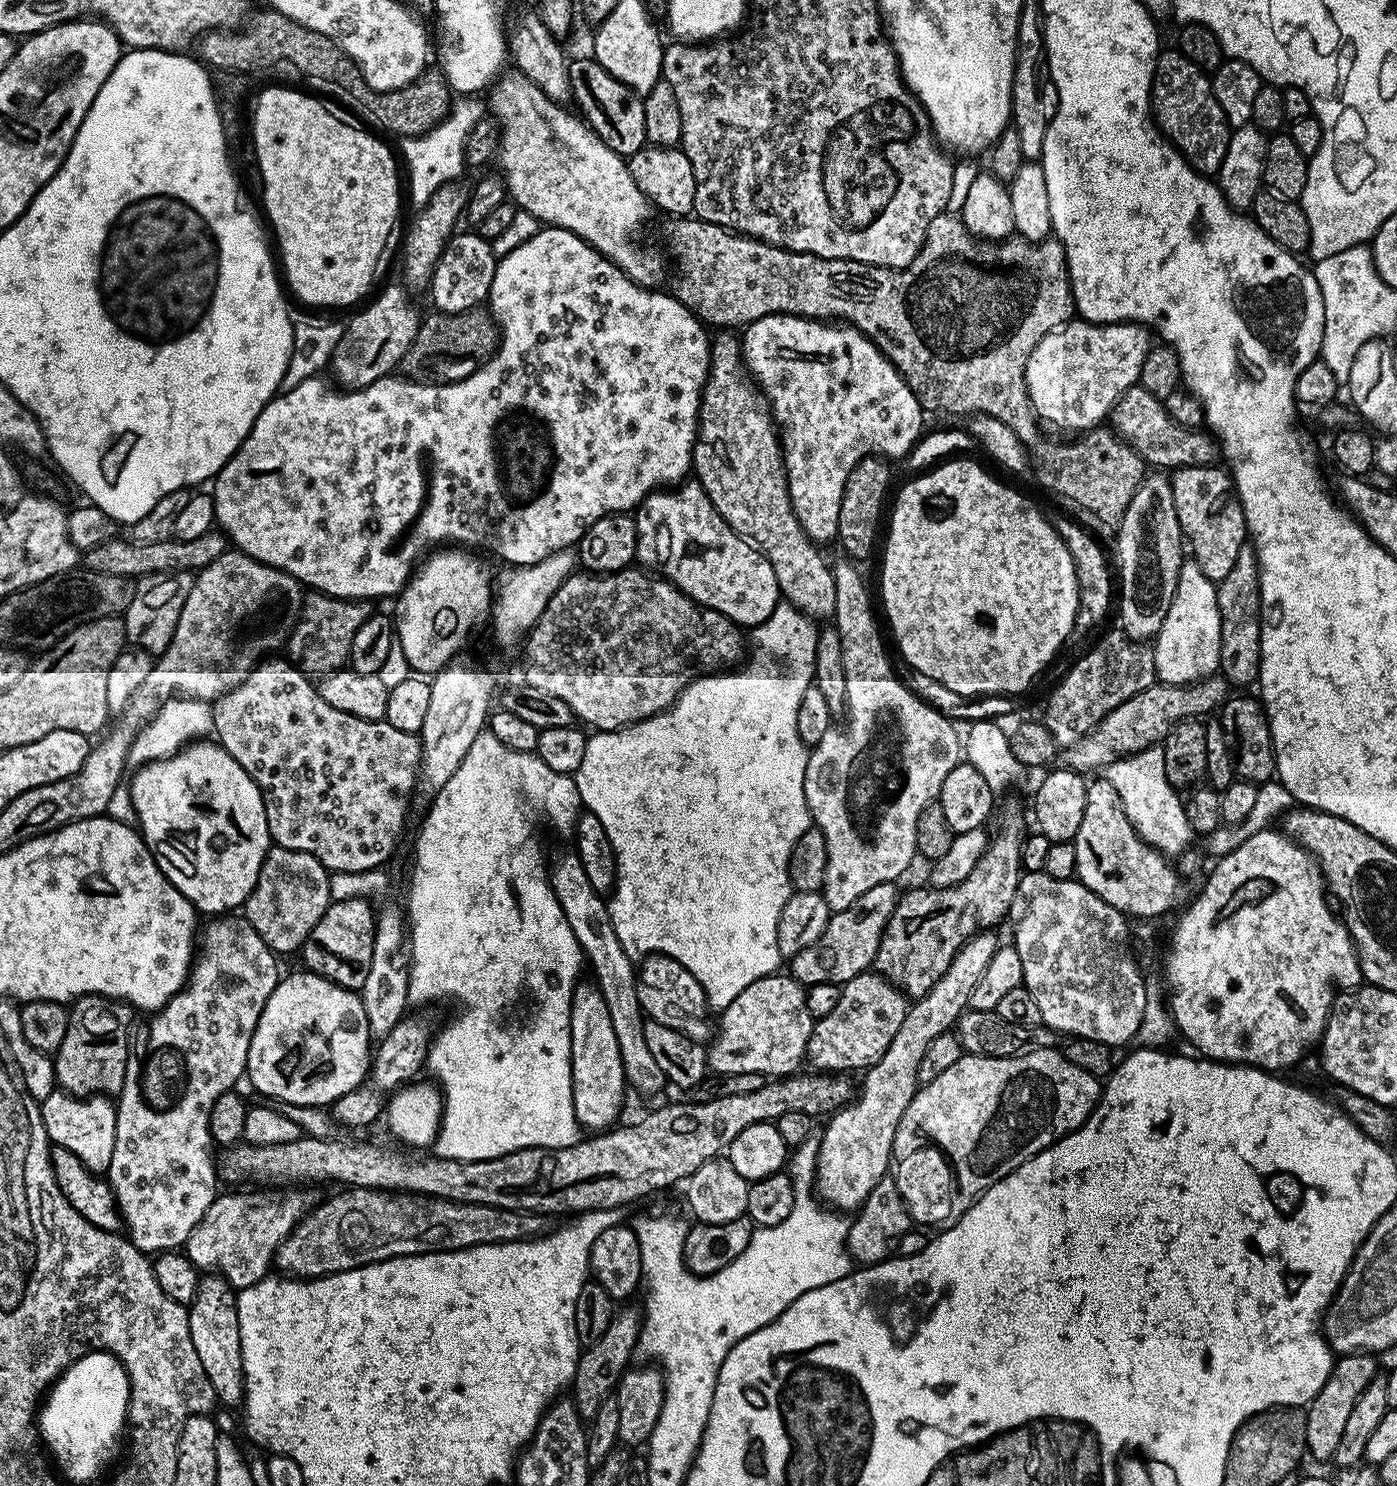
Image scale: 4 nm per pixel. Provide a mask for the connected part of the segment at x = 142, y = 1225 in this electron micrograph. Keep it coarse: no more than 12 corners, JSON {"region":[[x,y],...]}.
{"region":[[243,915],[130,1040],[106,1173],[138,1251],[217,1198],[210,1106],[282,979]]}

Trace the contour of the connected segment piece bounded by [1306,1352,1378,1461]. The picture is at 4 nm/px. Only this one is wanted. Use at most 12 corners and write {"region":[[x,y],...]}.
{"region":[[1349,1352],[1307,1405],[1309,1457],[1331,1461],[1346,1418],[1378,1375],[1377,1357]]}

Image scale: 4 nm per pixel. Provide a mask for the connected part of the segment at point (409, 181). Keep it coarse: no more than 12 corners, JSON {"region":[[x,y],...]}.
{"region":[[456,98],[440,124],[399,141],[406,192],[426,202],[466,172],[464,147],[485,119]]}

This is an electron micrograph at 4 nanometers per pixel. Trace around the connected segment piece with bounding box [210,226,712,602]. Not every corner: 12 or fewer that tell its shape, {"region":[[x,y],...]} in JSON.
{"region":[[565,228],[453,384],[323,375],[210,495],[339,600],[693,471],[709,329]]}

